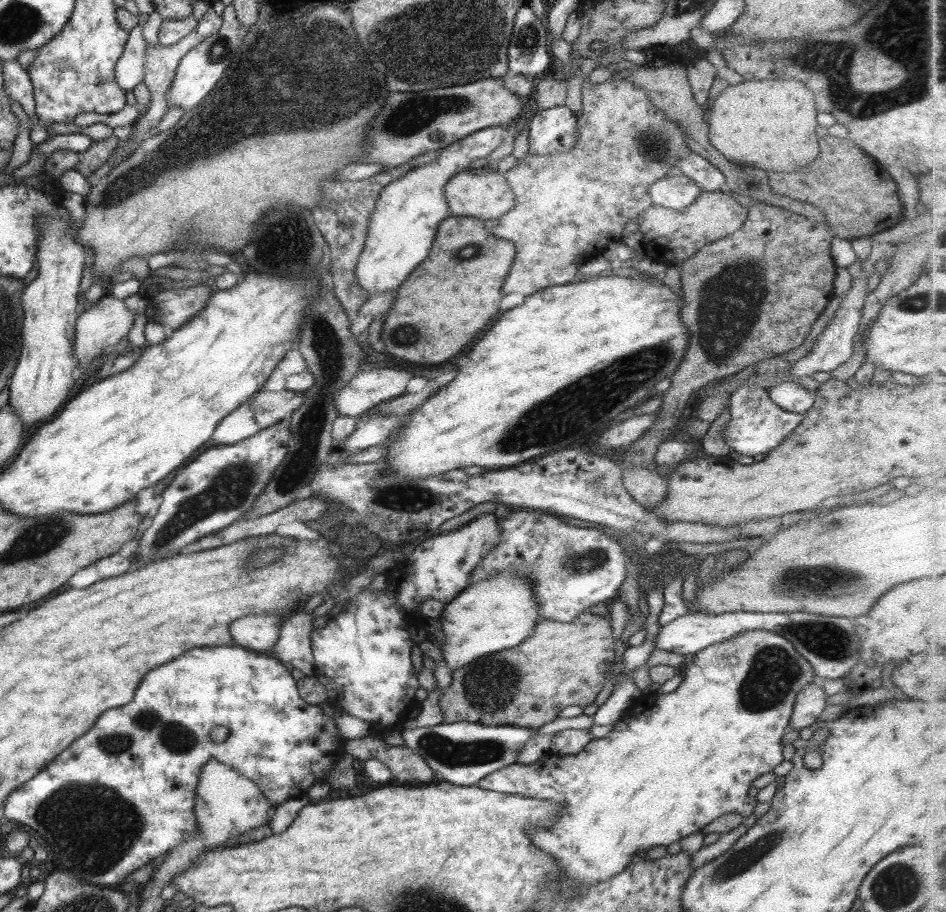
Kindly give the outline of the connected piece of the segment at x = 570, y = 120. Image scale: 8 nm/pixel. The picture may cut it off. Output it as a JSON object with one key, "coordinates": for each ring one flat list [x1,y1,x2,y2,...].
{"coordinates":[[565,105,535,112,528,126,527,153,547,156,571,150,576,124,576,115]]}

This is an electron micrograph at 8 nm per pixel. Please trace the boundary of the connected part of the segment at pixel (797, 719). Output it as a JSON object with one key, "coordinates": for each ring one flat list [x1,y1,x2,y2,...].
{"coordinates":[[815,682,805,685,796,694,790,716,791,726,795,730,801,730,817,720,817,715,827,706,826,695]]}

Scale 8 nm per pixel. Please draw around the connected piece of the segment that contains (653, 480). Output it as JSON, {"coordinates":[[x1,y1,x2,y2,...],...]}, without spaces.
{"coordinates":[[621,467,623,488,631,498,643,508,651,508,665,499,667,484,656,468,653,470,641,467]]}

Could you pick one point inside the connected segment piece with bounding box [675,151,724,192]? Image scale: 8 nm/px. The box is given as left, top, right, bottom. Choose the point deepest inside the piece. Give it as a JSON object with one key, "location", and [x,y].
{"location":[707,178]}

